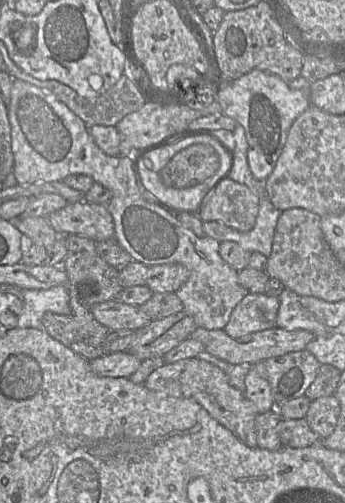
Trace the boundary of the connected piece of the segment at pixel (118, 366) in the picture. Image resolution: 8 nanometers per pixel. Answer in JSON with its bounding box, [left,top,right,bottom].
[89,351,142,378]

